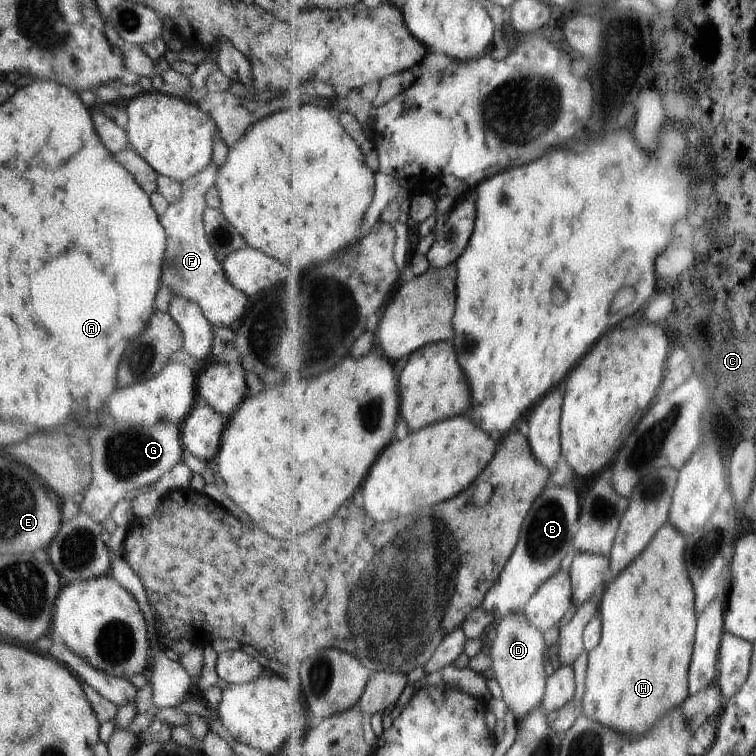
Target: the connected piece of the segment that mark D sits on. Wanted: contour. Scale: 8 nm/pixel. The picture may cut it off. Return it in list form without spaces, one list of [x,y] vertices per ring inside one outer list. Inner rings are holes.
[[[514,612],[500,618],[495,624],[497,636],[491,646],[490,654],[494,660],[495,678],[503,689],[503,698],[510,709],[520,720],[528,718],[534,710],[540,710],[545,704],[547,685],[549,684],[546,661],[548,644],[544,633],[530,622],[526,612]]]

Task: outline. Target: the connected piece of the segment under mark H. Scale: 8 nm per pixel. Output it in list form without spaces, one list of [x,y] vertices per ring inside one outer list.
[[[672,522],[665,524],[665,528],[661,529],[658,536],[654,538],[653,545],[650,550],[646,550],[646,554],[642,554],[642,558],[638,558],[638,562],[634,562],[634,566],[630,566],[630,570],[626,570],[626,574],[620,574],[620,578],[608,588],[606,596],[603,598],[603,603],[600,608],[600,615],[604,618],[604,640],[589,653],[589,662],[586,676],[586,690],[584,695],[584,710],[586,716],[592,716],[616,730],[628,732],[628,734],[644,734],[652,730],[654,724],[660,726],[660,722],[664,722],[662,718],[674,710],[676,706],[685,704],[691,695],[690,690],[690,667],[693,665],[695,645],[697,642],[697,626],[699,621],[696,588],[694,582],[690,578],[688,566],[686,566],[686,535],[678,530]]]

